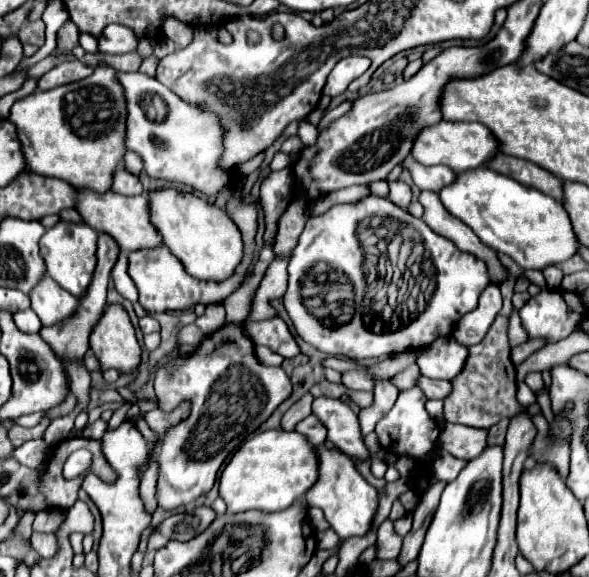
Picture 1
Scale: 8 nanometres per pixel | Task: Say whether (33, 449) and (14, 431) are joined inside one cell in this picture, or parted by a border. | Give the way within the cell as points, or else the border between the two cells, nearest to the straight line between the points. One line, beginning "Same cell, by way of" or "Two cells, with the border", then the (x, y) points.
Two cells, with the border (14, 447), (21, 447), (25, 442), (29, 440), (42, 438)

